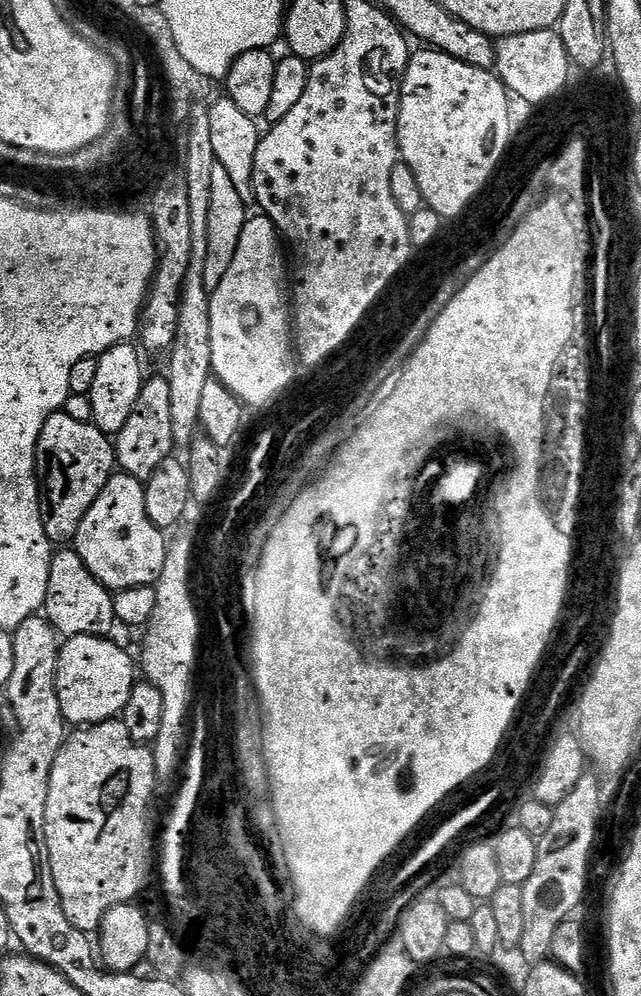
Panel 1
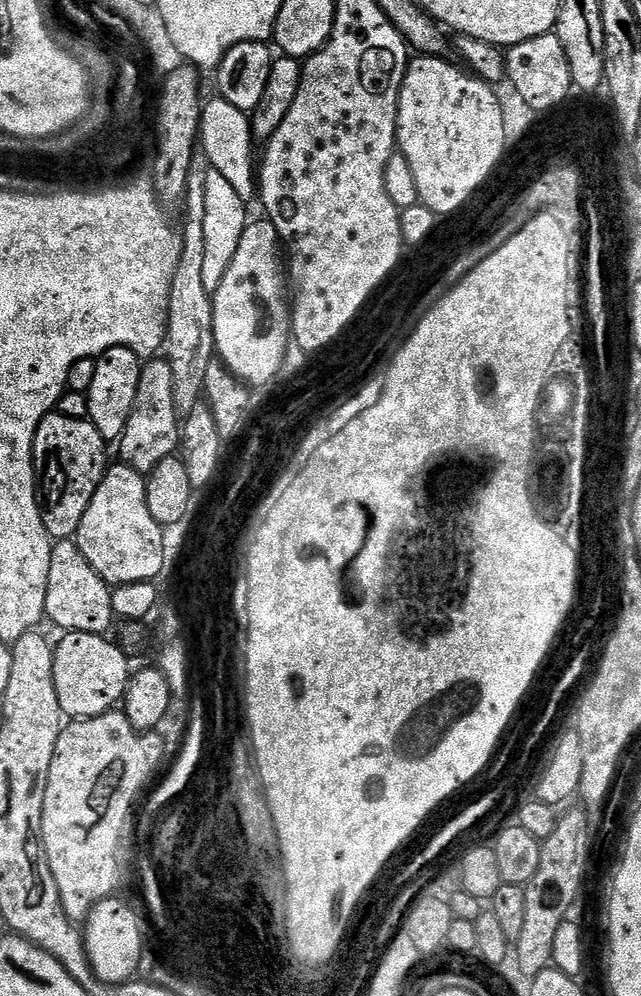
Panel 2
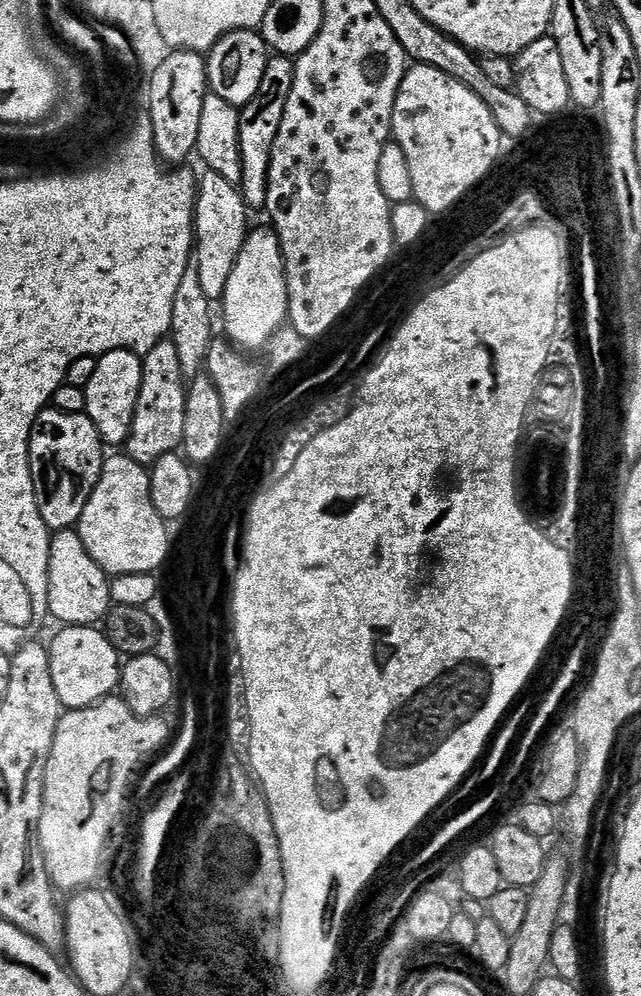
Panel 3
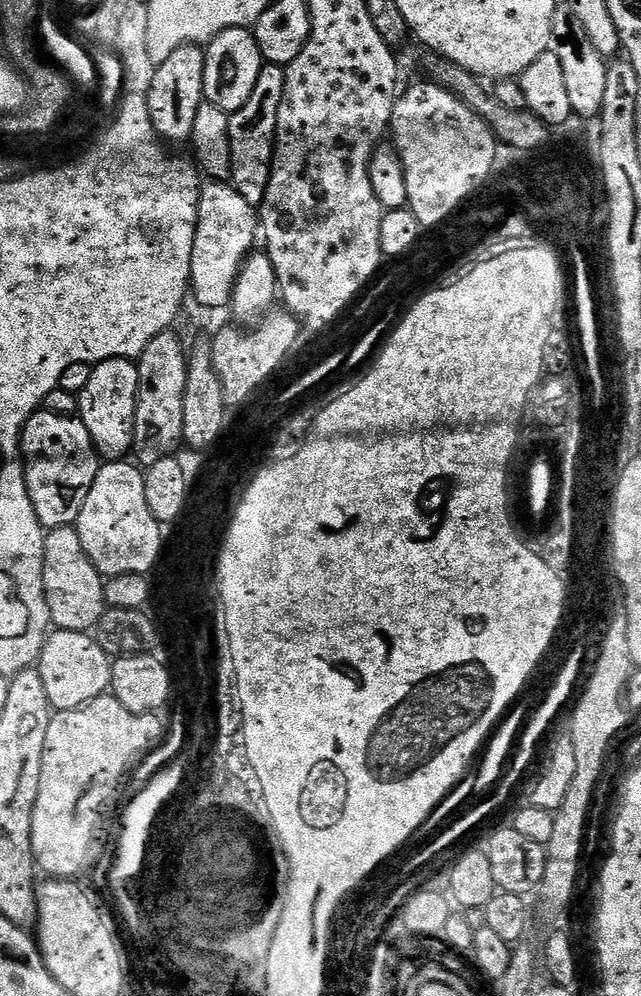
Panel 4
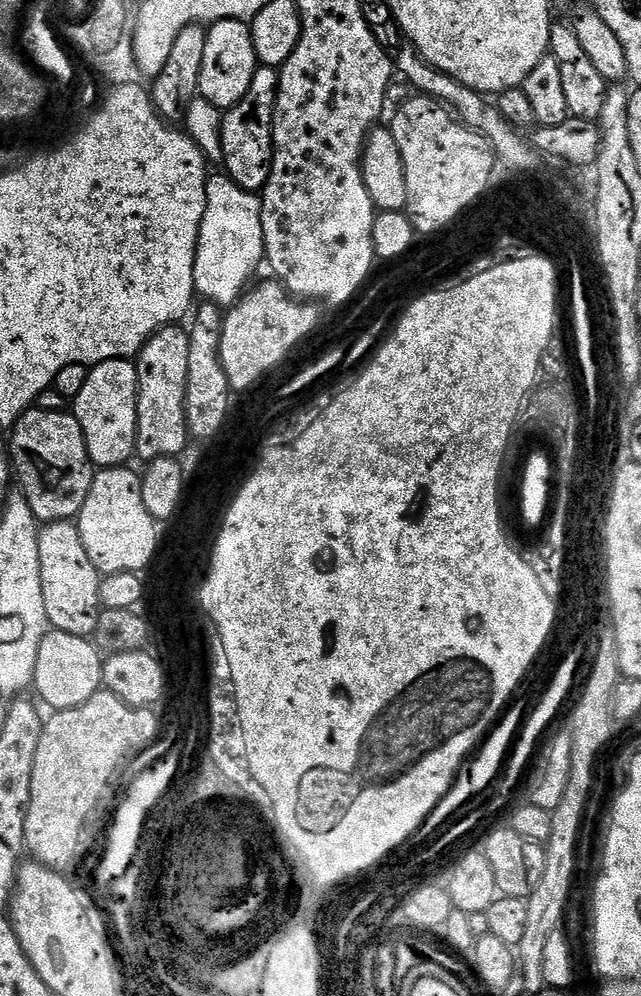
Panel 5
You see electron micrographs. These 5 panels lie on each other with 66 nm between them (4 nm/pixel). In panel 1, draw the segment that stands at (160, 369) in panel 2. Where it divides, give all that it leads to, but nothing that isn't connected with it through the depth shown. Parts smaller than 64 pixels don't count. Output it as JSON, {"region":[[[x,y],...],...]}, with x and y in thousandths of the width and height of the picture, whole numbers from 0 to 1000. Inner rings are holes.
{"region":[[[232,377],[226,381],[222,392],[215,396],[215,404],[209,404],[209,412],[203,420],[197,420],[197,428],[178,439],[181,464],[186,473],[229,484],[234,476],[253,468],[253,464],[265,461],[271,454],[271,432],[265,421],[265,388],[254,377]]]}

